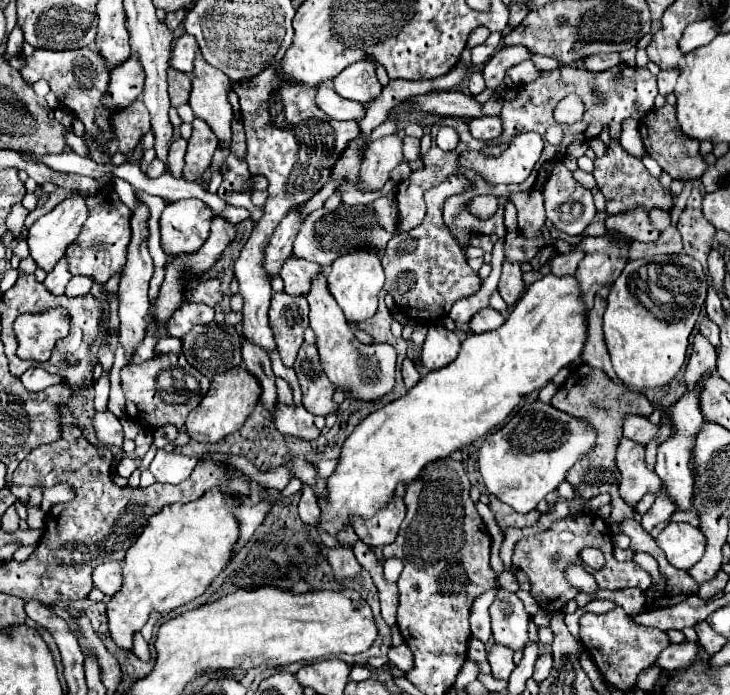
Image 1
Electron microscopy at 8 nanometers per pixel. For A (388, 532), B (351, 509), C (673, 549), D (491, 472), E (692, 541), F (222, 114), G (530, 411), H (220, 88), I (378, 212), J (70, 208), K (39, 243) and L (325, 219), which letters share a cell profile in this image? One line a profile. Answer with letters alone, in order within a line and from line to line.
A
B
C E
D G
F H
I L
J K

